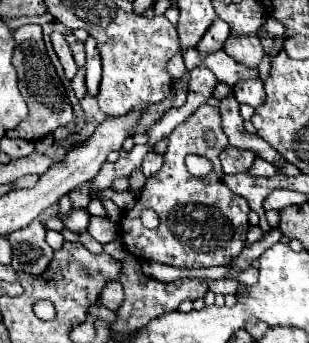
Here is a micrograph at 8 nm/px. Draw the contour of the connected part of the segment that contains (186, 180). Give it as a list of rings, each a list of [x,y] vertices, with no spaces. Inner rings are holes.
[[[207,104],[193,112],[193,116],[185,120],[185,124],[179,124],[171,132],[161,172],[147,178],[137,204],[127,210],[121,220],[121,238],[125,248],[133,256],[141,256],[177,268],[209,268],[225,266],[241,254],[249,228],[249,204],[245,204],[245,198],[229,192],[229,188],[225,188],[225,184],[221,184],[219,180],[219,176],[223,174],[219,164],[219,154],[223,148],[227,148],[227,140],[221,130],[221,116],[217,108]],[[205,132],[215,134],[213,144],[205,142]],[[187,154],[197,154],[211,160],[215,170],[203,178],[189,174],[185,166]],[[143,208],[153,208],[157,212],[161,220],[159,228],[147,230],[145,226],[141,226],[139,214]],[[169,214],[175,214],[173,224],[169,220]]]

